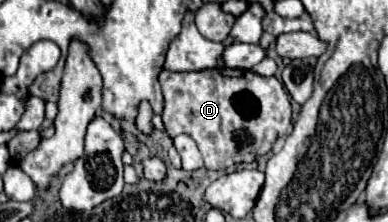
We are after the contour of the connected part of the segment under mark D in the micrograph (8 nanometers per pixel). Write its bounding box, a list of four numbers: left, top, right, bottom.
[159,67,293,171]

